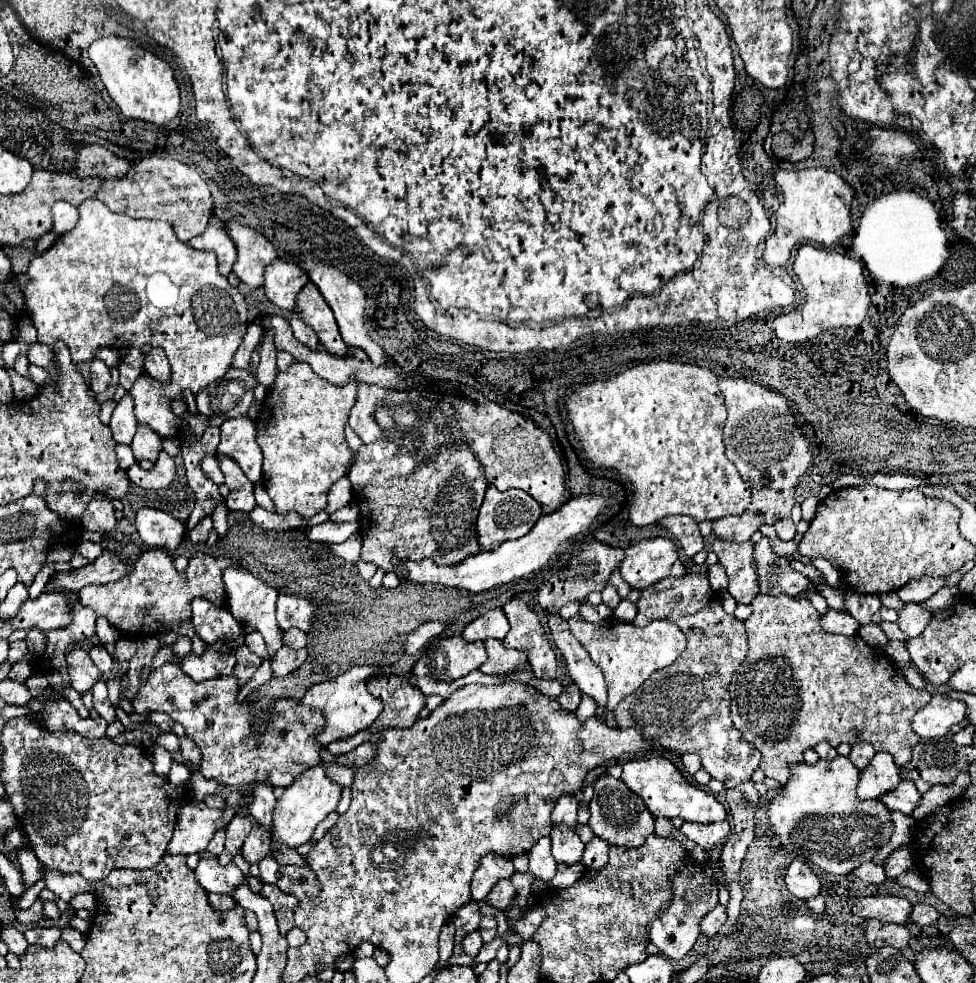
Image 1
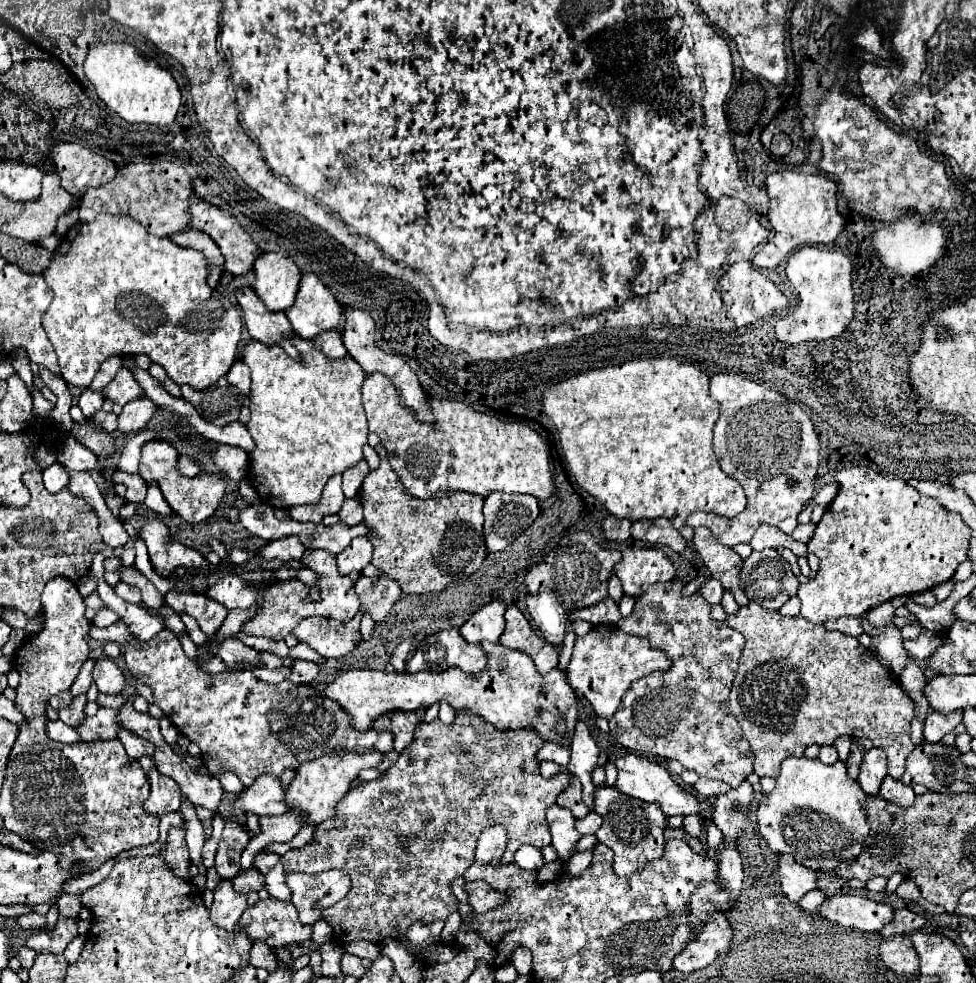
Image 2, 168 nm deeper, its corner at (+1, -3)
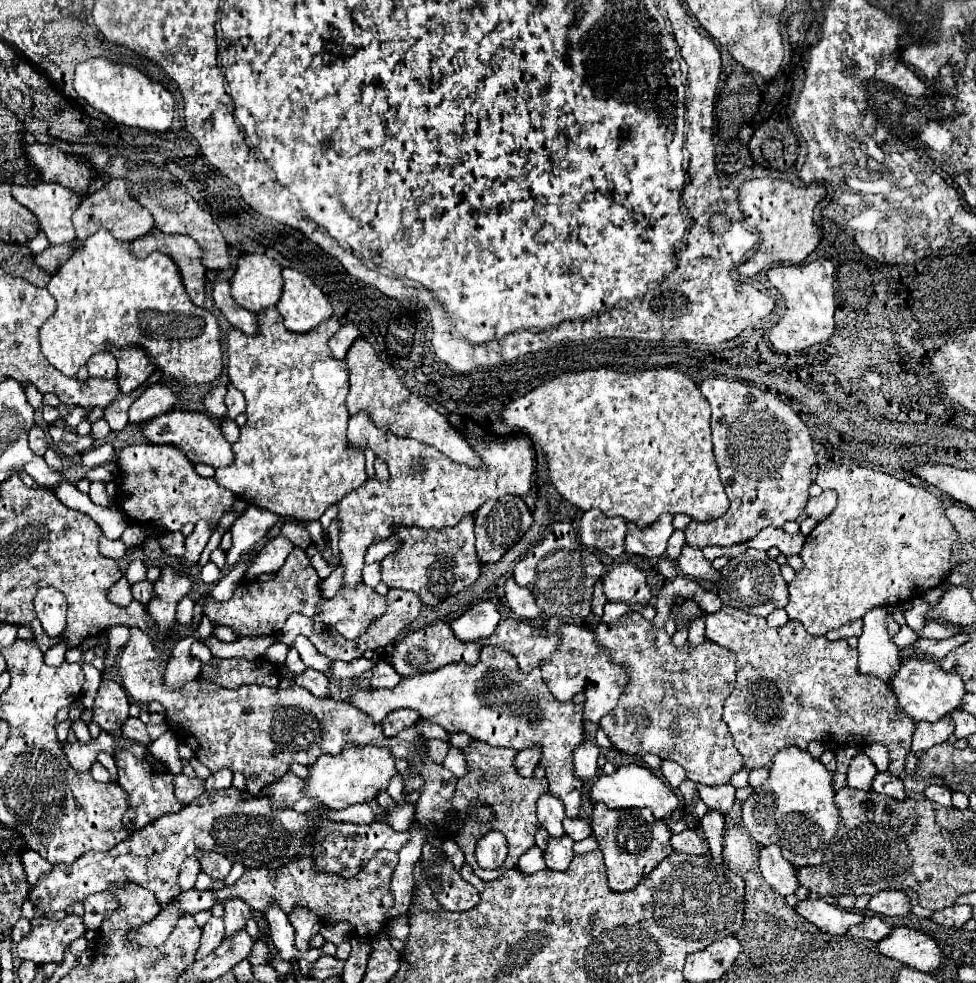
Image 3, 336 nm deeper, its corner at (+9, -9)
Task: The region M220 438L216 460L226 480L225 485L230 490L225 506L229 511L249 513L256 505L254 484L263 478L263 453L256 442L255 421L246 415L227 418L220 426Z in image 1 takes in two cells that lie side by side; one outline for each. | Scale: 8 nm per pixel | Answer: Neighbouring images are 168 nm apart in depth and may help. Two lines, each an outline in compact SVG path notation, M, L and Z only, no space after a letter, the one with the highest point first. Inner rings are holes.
M248 416L227 418L220 426L217 455L232 457L252 484L263 478L263 453L256 442L255 421Z
M216 456L218 466L226 480L225 485L230 490L230 495L225 499L225 506L229 511L249 513L256 505L254 484L248 480L241 466L232 457Z

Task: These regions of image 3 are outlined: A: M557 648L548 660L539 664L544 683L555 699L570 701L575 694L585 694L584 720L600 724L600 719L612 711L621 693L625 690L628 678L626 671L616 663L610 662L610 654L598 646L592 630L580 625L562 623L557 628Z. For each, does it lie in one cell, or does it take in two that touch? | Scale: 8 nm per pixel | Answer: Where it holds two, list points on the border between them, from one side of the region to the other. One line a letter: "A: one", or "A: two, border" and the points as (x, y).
A: one

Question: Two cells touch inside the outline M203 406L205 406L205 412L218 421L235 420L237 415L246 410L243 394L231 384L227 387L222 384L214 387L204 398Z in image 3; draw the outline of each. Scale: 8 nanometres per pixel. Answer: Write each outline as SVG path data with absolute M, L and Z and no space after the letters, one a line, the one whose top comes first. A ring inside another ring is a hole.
M219 384L204 398L203 406L205 406L205 412L218 421L226 418L226 406L224 403L226 394L227 388Z
M229 384L227 387L227 394L225 396L225 406L226 406L226 420L235 420L237 415L244 413L246 410L245 398L243 394L239 392L236 387Z

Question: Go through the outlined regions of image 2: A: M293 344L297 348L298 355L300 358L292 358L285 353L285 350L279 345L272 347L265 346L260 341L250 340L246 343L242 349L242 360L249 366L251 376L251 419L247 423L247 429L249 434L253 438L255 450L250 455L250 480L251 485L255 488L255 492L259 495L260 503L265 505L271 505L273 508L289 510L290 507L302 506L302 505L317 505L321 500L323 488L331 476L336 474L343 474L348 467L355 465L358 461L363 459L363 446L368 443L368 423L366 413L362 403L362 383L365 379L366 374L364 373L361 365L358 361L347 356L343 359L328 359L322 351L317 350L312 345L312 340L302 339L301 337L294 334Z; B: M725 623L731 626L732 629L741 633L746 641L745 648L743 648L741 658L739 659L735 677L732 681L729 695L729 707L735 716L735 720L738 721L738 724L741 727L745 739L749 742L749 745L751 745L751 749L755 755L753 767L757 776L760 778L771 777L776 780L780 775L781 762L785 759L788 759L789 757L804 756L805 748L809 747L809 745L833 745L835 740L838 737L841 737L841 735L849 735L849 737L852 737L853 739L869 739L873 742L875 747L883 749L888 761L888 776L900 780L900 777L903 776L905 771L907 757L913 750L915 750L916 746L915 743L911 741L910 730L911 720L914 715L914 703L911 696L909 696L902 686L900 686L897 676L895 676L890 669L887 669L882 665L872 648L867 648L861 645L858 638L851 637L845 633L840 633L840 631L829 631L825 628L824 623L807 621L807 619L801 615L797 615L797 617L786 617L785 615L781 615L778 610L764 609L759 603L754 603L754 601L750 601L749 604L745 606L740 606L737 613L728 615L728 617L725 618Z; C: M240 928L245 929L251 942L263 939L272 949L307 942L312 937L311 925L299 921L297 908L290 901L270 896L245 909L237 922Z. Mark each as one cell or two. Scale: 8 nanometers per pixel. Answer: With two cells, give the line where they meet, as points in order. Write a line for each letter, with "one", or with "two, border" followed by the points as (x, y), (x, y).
A: one
B: one
C: one

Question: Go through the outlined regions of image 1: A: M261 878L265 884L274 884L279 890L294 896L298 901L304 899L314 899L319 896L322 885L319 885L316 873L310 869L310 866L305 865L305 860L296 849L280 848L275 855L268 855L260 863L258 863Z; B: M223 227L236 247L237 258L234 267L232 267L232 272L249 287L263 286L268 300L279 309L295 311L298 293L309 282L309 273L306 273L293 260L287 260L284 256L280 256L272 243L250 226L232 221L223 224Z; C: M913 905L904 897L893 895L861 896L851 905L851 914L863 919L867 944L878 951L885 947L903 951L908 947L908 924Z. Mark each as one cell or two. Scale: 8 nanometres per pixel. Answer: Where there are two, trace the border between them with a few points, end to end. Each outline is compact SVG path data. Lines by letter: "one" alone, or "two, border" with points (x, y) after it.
A: two, border (273, 855), (278, 862), (283, 864), (304, 865)
B: two, border (279, 256), (265, 268), (262, 278), (263, 285)
C: two, border (864, 922), (870, 918), (875, 918), (882, 922), (907, 925)

